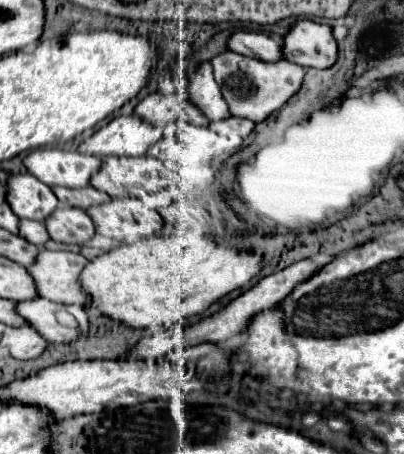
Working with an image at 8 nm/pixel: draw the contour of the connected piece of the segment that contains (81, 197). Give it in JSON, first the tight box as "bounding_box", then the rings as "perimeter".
{"bounding_box":[53,186,109,210],"perimeter":[[[57,186],[53,190],[55,190],[55,196],[65,206],[75,206],[75,208],[81,208],[81,210],[87,210],[91,206],[99,206],[99,204],[109,202],[109,196],[101,190],[95,190],[93,186],[85,186],[85,188],[77,188],[77,190]]]}

